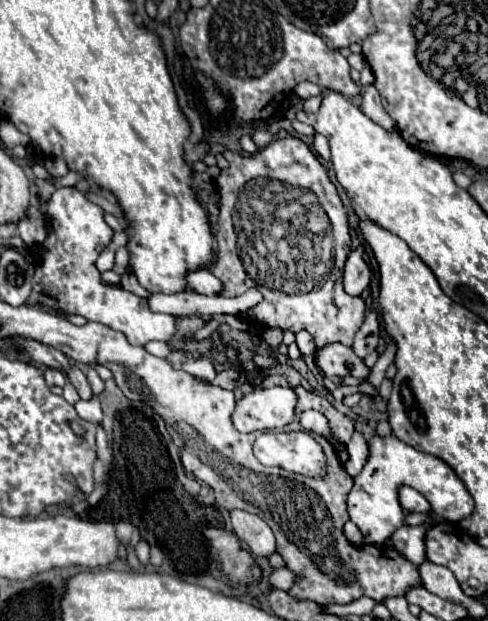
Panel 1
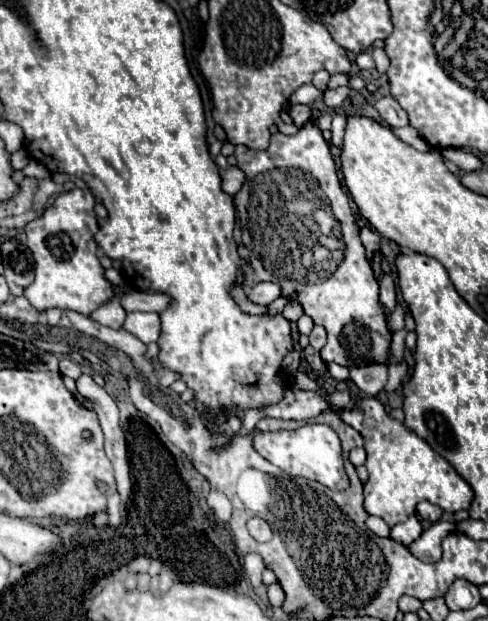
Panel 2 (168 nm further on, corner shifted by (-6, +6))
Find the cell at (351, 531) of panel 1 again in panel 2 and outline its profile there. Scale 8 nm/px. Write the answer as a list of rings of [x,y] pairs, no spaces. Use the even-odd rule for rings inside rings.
[[[368,517],[366,525],[378,535],[378,537],[390,537],[390,527],[380,517]]]

